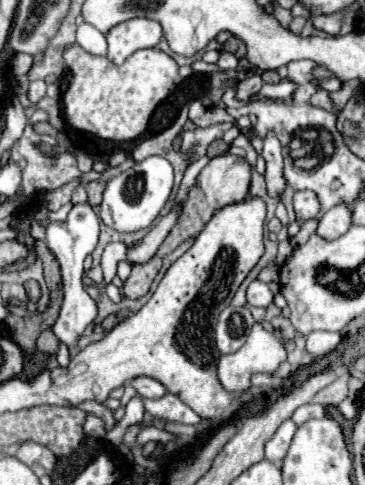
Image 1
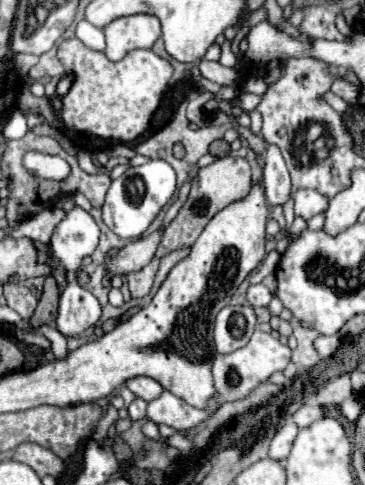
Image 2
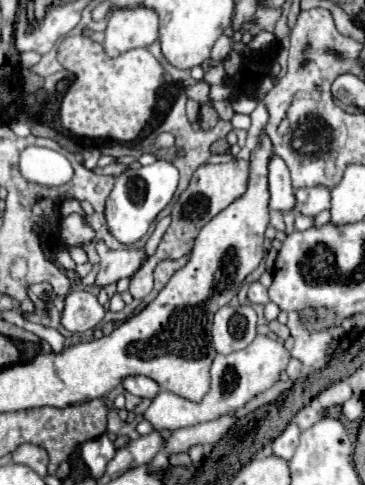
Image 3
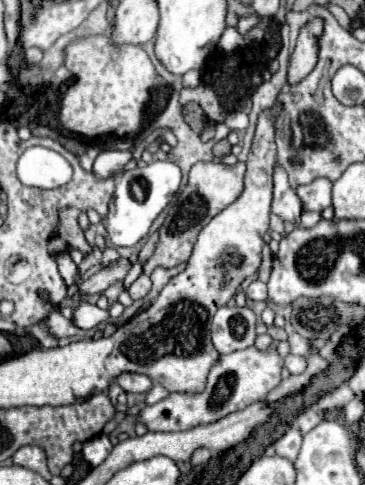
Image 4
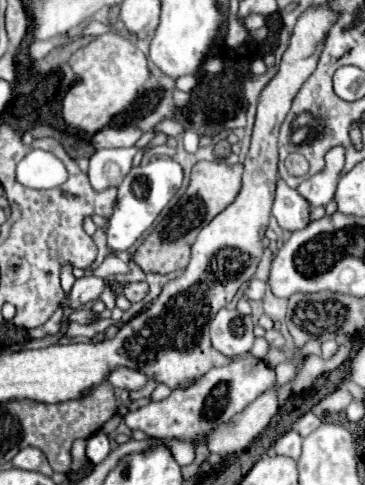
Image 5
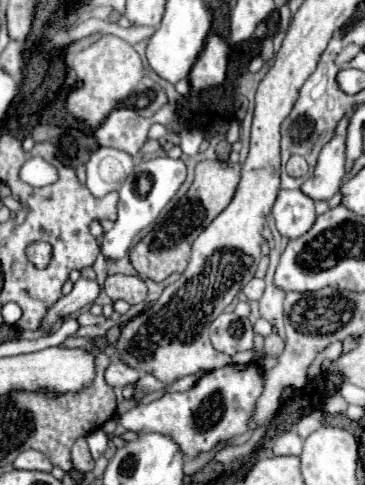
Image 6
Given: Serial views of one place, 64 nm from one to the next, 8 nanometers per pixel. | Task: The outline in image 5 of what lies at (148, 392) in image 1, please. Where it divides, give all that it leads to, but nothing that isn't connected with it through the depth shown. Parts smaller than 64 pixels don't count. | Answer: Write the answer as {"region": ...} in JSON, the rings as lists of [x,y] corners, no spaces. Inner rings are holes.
{"region":[[[118,368],[116,372],[110,372],[108,376],[108,382],[116,388],[122,388],[122,390],[140,390],[146,386],[148,378],[142,374],[142,372],[136,372],[136,370],[130,370],[130,368]]]}

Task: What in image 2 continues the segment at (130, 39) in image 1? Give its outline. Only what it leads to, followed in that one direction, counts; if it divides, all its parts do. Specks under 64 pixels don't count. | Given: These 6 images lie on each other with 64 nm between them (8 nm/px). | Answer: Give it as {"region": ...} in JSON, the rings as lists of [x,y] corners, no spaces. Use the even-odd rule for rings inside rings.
{"region":[[[136,14],[118,18],[106,26],[104,54],[108,56],[108,60],[118,62],[132,50],[152,48],[160,34],[160,20],[156,20],[156,16]]]}

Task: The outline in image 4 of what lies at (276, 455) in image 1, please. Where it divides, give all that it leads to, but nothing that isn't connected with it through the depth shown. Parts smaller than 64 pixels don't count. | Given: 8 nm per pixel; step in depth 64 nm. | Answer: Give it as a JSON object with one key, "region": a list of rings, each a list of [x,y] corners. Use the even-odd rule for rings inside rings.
{"region":[[[292,426],[292,428],[286,430],[286,434],[282,438],[278,438],[274,442],[274,450],[276,450],[278,456],[294,462],[296,456],[298,456],[300,444],[302,444],[302,434],[300,434],[300,430],[296,426]]]}

